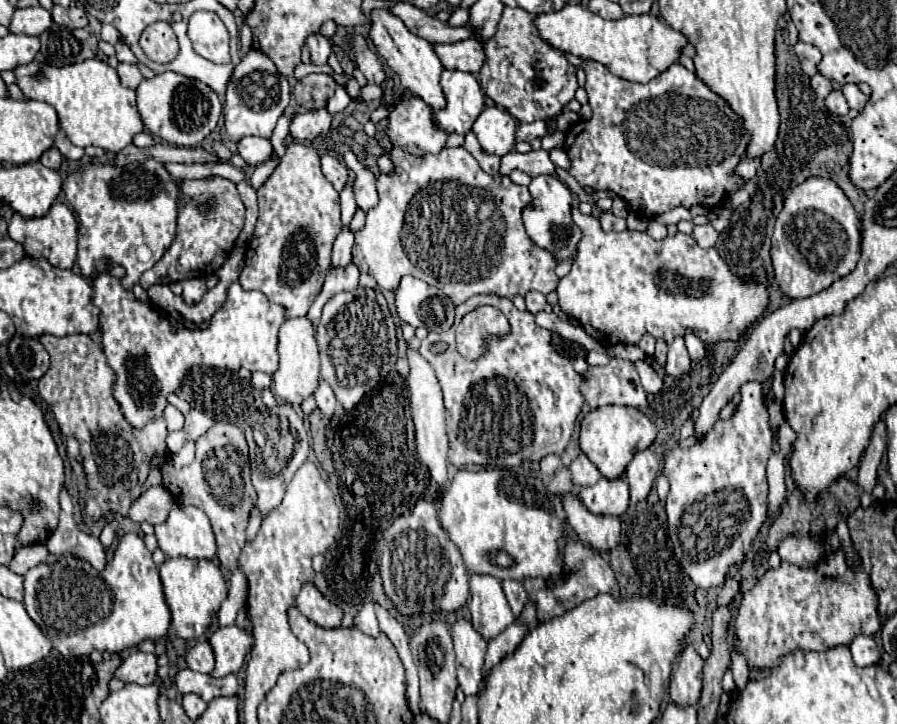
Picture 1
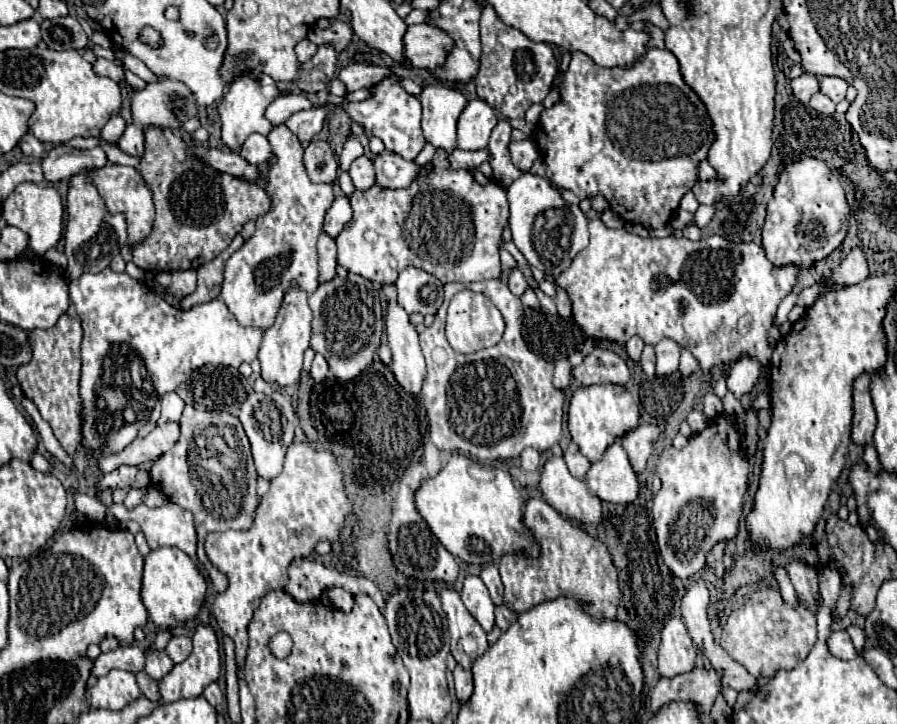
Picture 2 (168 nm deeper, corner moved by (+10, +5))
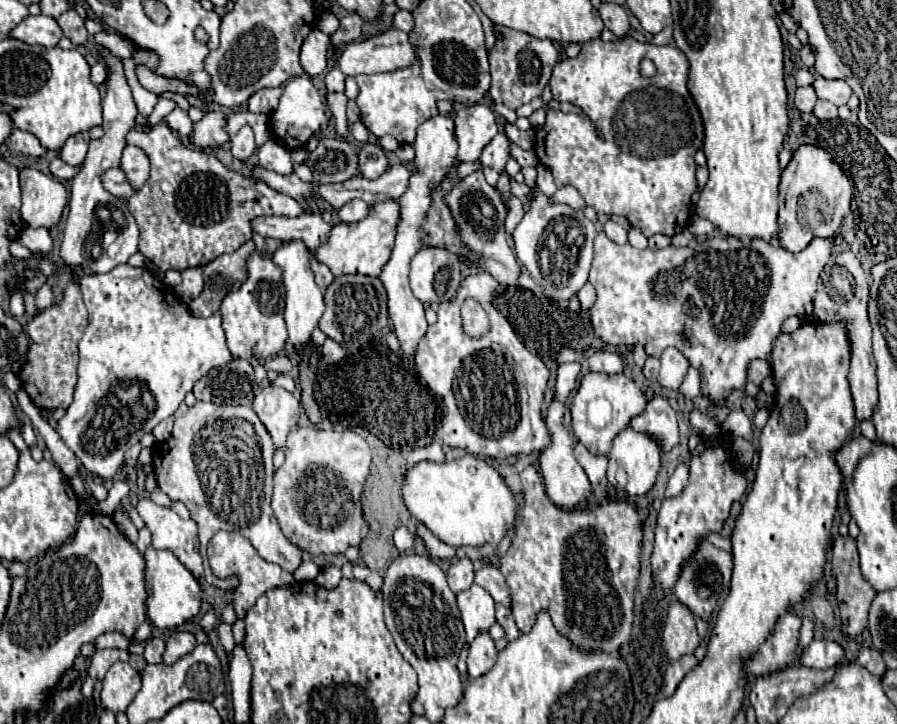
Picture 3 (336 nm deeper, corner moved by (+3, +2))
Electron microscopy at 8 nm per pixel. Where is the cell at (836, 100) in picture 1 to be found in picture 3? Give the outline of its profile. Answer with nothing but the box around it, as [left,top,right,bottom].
[813,100,837,120]

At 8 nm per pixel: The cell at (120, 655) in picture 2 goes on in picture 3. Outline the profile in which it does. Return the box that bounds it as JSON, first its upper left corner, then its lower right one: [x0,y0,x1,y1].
[87,650,129,680]

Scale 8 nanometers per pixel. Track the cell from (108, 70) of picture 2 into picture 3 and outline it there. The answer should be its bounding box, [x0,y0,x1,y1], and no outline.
[91,62,107,86]

